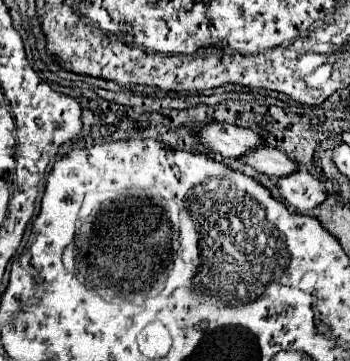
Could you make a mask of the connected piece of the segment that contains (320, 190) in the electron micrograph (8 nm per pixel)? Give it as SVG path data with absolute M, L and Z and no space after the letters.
M304 170L280 178L278 188L284 196L284 202L292 208L298 208L298 212L308 212L322 204L326 198L324 184Z

